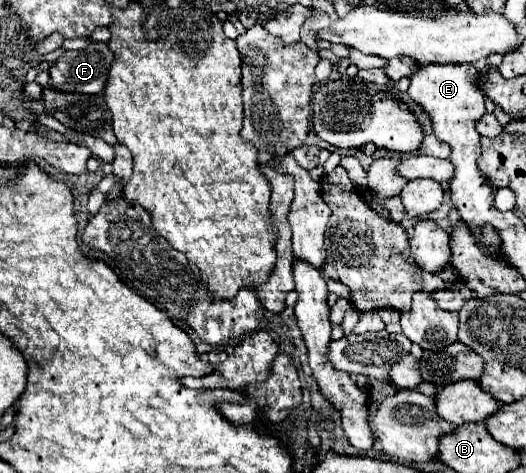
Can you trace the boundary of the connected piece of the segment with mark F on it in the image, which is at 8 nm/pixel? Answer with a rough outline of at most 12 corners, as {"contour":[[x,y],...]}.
{"contour":[[106,43],[66,51],[48,87],[102,93],[112,57]]}

